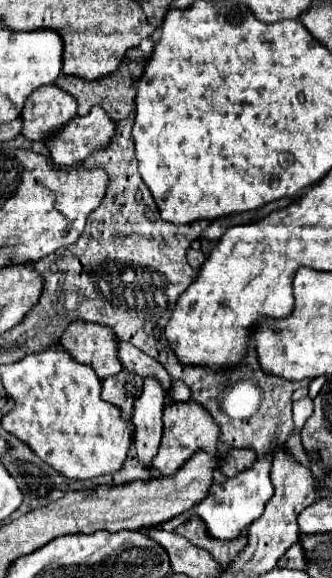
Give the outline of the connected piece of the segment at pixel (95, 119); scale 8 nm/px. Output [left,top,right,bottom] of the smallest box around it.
[46,107,116,165]

